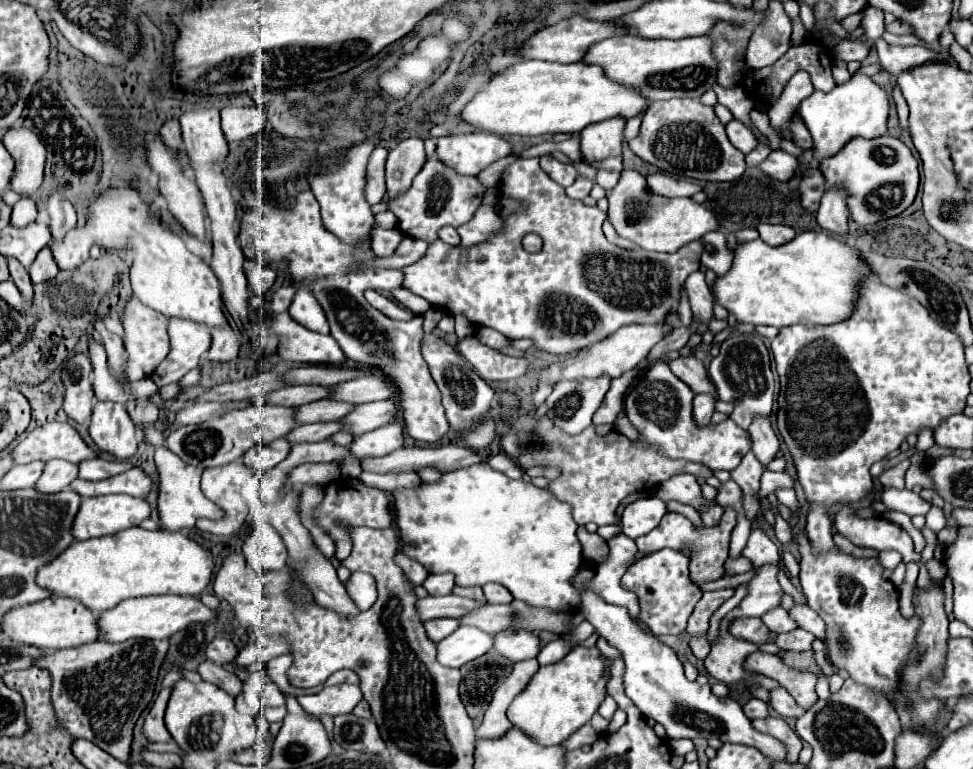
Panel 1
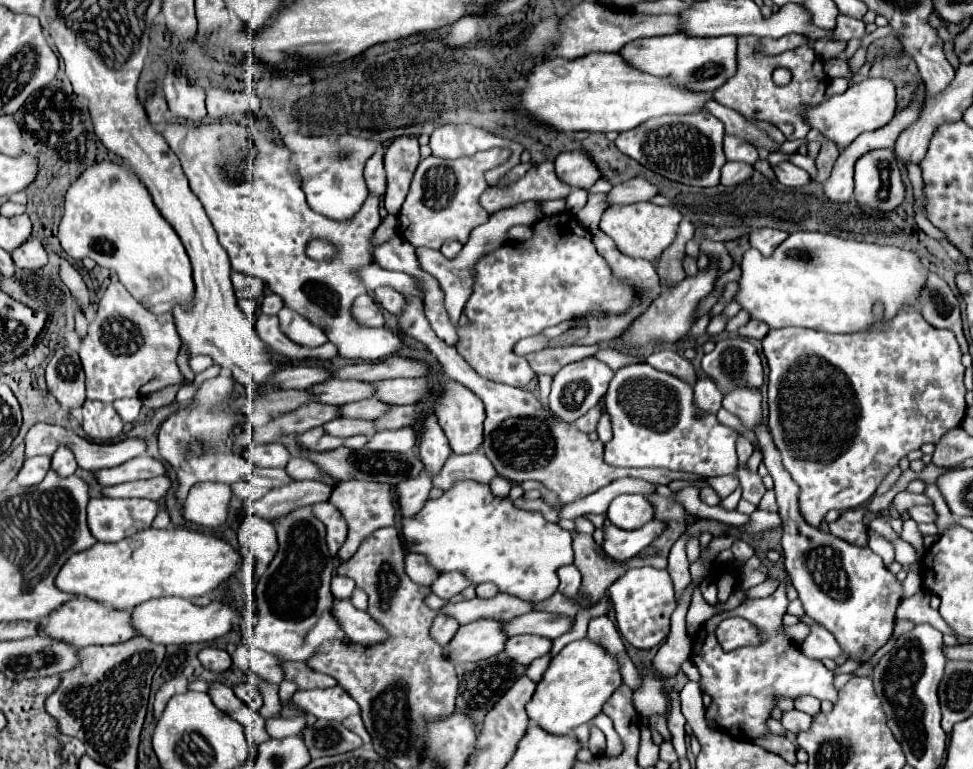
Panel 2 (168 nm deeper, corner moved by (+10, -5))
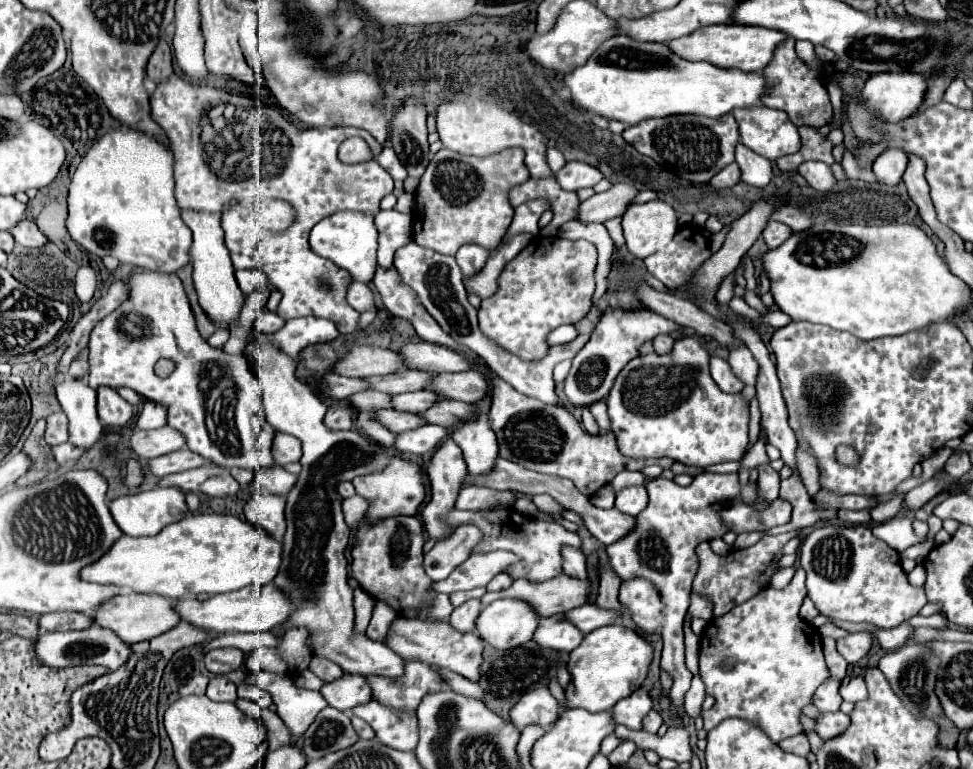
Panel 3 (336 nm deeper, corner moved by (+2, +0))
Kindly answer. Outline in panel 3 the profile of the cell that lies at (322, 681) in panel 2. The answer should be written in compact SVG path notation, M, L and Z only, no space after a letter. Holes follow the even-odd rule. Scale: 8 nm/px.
M313 656L309 668L311 668L321 680L325 680L325 682L333 682L335 678L339 678L339 676L343 674L343 670L341 670L339 664L335 664L335 662L331 662L331 660L323 658L323 656Z

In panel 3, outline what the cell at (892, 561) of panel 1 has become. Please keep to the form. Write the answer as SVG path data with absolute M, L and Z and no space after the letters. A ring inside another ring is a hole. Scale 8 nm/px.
M895 516L883 524L875 524L873 534L879 540L885 540L893 550L899 550L899 552L903 552L905 548L925 540L925 538L915 536L915 532L911 528L911 520L905 516Z

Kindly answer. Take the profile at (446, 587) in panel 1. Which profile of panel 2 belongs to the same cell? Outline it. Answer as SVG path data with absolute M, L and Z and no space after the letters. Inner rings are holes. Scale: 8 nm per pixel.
M453 571L453 573L441 573L435 583L431 585L431 591L441 597L443 601L449 601L453 595L457 595L459 591L463 591L467 587L467 579L463 579L461 573Z

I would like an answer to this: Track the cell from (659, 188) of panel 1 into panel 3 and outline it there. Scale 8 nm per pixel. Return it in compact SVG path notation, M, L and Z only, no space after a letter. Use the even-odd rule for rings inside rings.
M613 184L607 192L593 194L589 200L581 202L577 220L583 224L591 224L591 222L607 222L615 216L623 216L635 194L637 190L631 190L631 186Z

